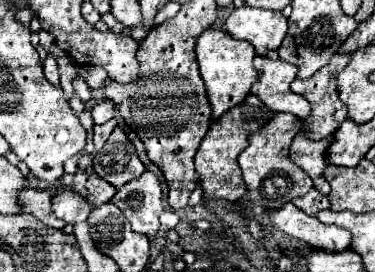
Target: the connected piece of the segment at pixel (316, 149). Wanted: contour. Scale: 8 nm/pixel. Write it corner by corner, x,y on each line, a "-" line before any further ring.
300,131
290,147
290,159
312,177
314,187
320,189
324,195
330,193
330,185
324,179
324,167
328,167
328,143
332,143
332,135
328,135
328,139
314,141
308,139
304,131

